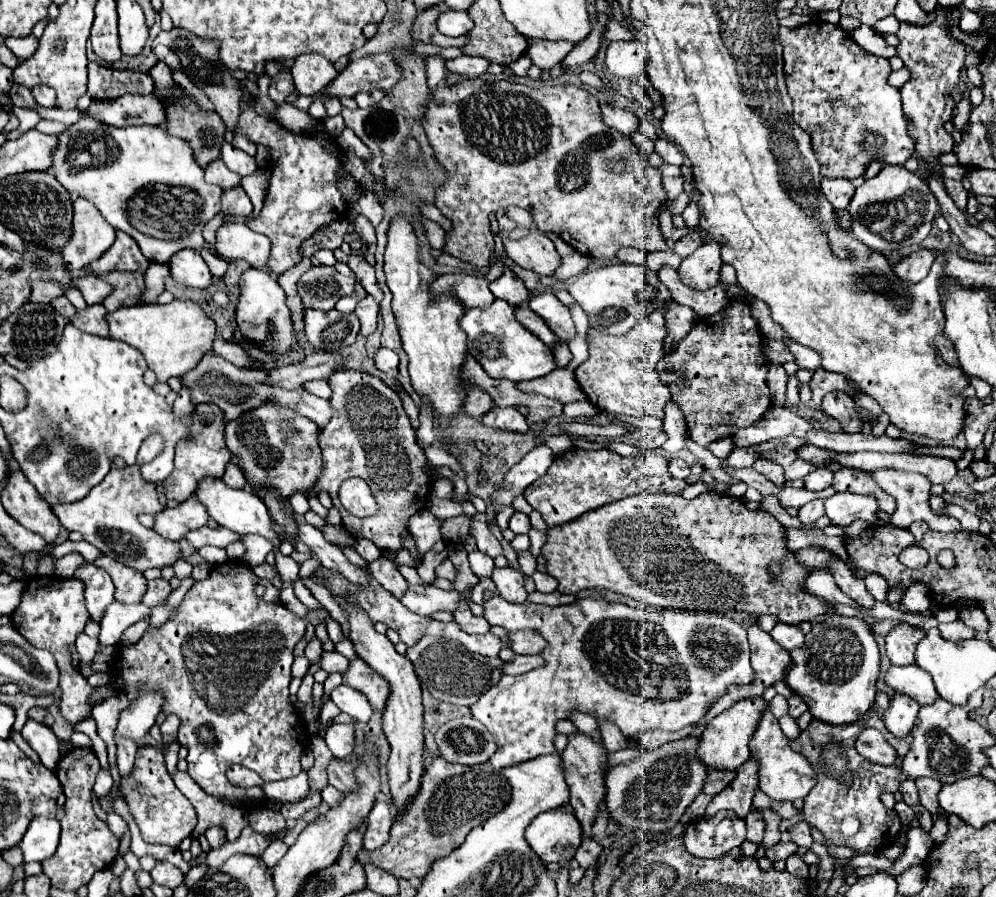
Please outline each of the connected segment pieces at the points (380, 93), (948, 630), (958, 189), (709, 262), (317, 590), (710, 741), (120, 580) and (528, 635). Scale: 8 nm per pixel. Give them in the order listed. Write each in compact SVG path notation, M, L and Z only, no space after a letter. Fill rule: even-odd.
M384 90L360 92L360 94L356 96L356 102L358 102L358 106L360 106L360 108L368 108L368 106L374 106L374 104L378 104L378 102L380 102L384 96L386 96L386 92L384 92Z
M959 618L950 623L940 624L938 629L940 631L940 636L953 642L972 639L972 636L976 635L975 630L967 627Z
M944 178L944 188L948 188L948 196L956 202L956 206L958 206L960 210L966 210L968 194L966 194L966 190L962 188L962 182L958 182L958 180L950 180L950 178Z
M710 240L678 266L680 280L696 290L708 290L720 282L720 244Z
M308 576L308 578L304 578L302 580L304 582L304 586L312 592L312 596L330 612L330 616L336 620L342 628L343 634L345 637L348 637L349 634L349 624L344 614L342 614L342 608L340 608L340 604L330 596L330 592L322 586L322 584L318 584L312 576Z
M748 698L736 702L732 708L724 710L714 720L710 720L698 744L698 760L702 760L706 768L714 768L714 770L738 770L750 758L748 742L766 708L768 704L762 698Z
M102 556L98 560L94 560L94 564L102 570L106 570L112 578L114 578L114 598L122 604L136 604L142 602L142 596L146 592L146 578L136 572L134 568L128 568L108 556Z
M520 630L510 634L510 646L516 654L540 654L544 648L544 638L530 630Z

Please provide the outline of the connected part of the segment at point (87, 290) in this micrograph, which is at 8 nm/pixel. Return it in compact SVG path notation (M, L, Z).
M74 276L72 282L80 288L80 292L82 292L82 296L84 296L84 300L86 300L88 306L92 306L92 304L102 304L104 298L110 296L112 290L114 290L108 282L96 278L96 276L84 276L84 278Z

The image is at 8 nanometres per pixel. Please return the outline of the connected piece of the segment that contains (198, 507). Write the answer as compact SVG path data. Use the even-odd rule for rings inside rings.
M190 496L186 502L178 504L176 508L164 508L154 516L154 530L168 538L168 540L180 540L184 532L202 528L208 522L208 514L204 506Z

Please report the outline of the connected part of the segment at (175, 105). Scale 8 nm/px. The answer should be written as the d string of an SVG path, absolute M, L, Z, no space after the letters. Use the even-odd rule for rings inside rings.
M158 62L152 70L150 70L150 76L154 78L154 92L164 100L166 104L166 114L168 114L168 124L166 124L166 132L172 134L172 136L178 136L178 138L184 138L192 150L194 150L194 156L196 156L196 162L206 168L212 160L220 158L220 148L222 148L222 142L224 142L224 132L226 132L226 126L224 122L220 120L220 116L216 112L204 112L200 110L198 106L194 106L190 102L190 98L172 82L172 74L170 74L170 68L164 64L164 62Z

